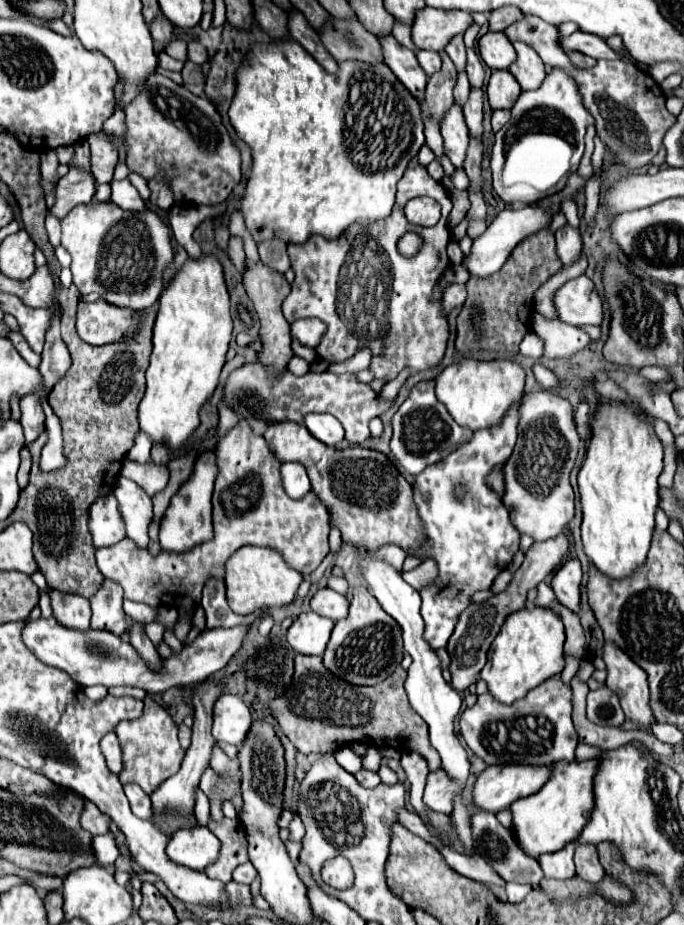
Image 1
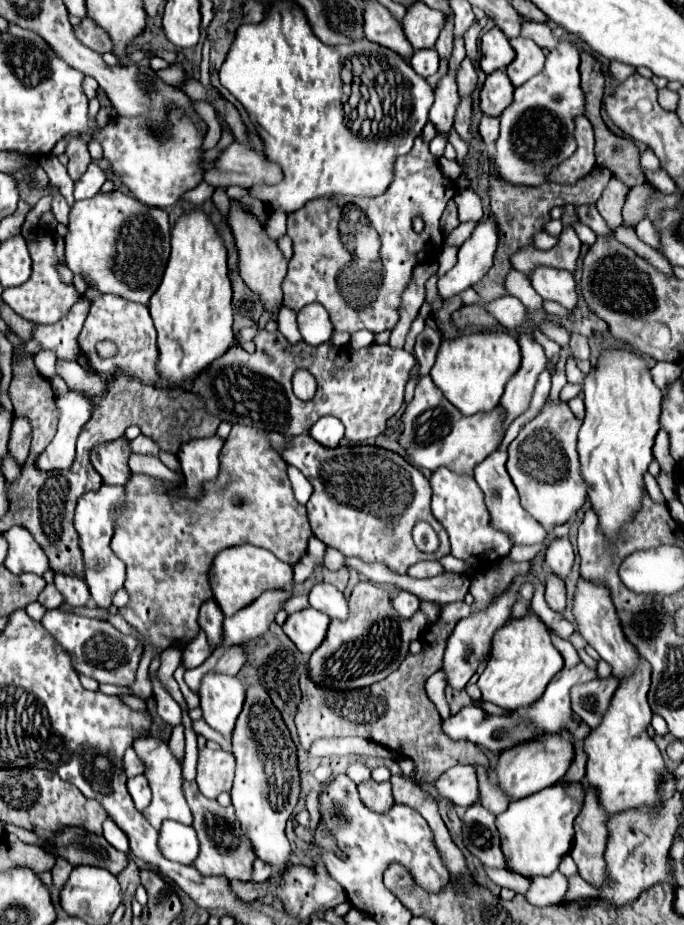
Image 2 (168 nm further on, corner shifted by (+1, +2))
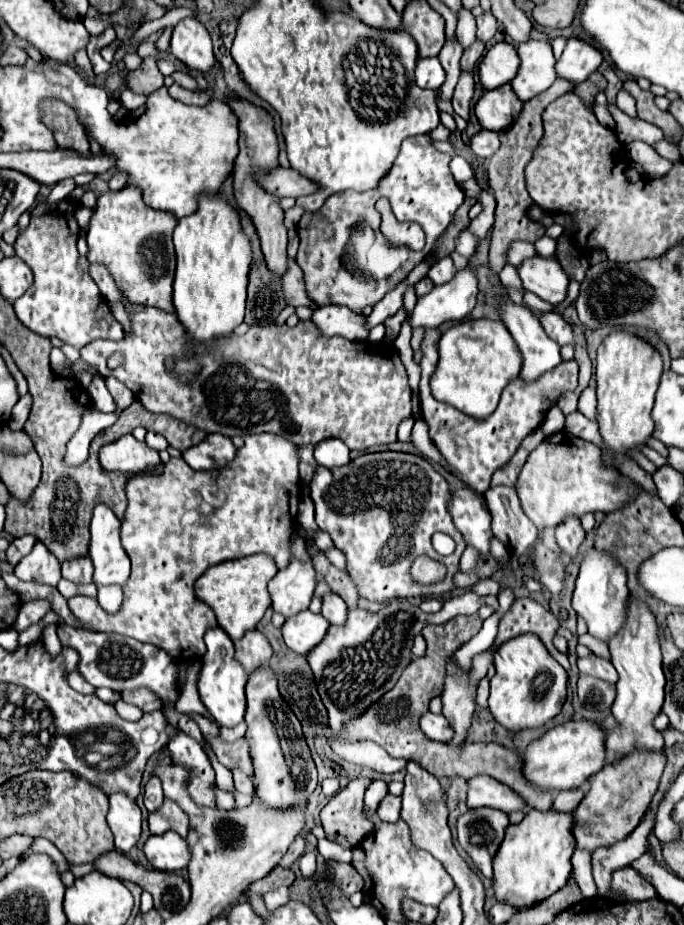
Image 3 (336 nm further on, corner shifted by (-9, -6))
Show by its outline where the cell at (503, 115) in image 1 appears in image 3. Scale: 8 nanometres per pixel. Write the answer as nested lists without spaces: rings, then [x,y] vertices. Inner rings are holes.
[[[480,130],[470,138],[470,148],[480,158],[490,158],[498,150],[498,134],[490,130]]]

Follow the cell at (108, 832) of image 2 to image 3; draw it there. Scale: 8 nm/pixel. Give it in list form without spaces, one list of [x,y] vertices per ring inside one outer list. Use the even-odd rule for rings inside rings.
[[[126,792],[110,794],[110,810],[108,810],[108,826],[114,834],[116,848],[122,852],[130,852],[130,848],[140,838],[142,826],[142,812]]]

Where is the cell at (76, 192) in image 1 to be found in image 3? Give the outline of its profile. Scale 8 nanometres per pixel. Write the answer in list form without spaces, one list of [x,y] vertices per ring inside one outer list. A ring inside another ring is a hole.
[[[46,100],[42,106],[42,122],[52,128],[60,148],[88,152],[90,144],[76,112],[62,100]]]

